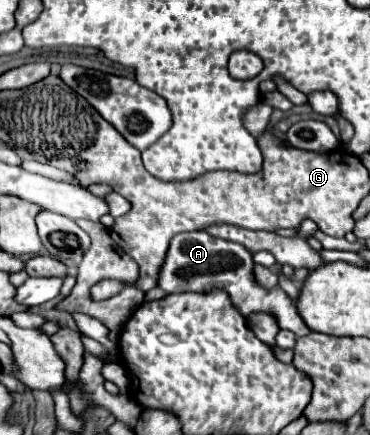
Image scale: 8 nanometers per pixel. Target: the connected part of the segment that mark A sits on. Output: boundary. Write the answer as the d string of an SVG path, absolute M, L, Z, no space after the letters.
M190 231L190 233L178 233L170 241L170 249L166 253L166 259L158 273L158 287L166 293L184 293L184 291L210 291L210 289L224 289L236 309L246 317L254 311L266 311L274 313L278 319L278 325L282 329L292 331L296 337L304 337L310 333L308 325L304 325L302 317L298 315L292 301L288 301L288 295L276 285L274 289L262 289L252 273L252 253L232 241L216 239L206 231Z

